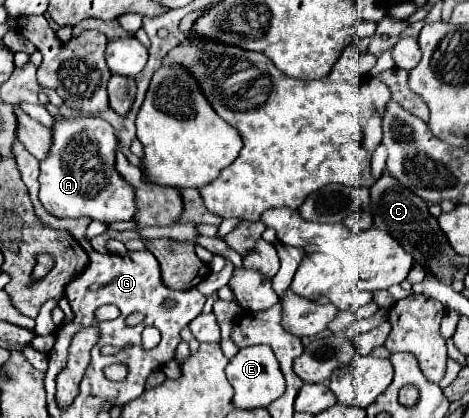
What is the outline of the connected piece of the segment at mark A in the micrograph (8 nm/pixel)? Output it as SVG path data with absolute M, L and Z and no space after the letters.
M102 117L64 119L52 127L52 149L40 163L40 201L56 217L90 217L102 223L130 221L136 213L132 187L114 169L116 137Z

